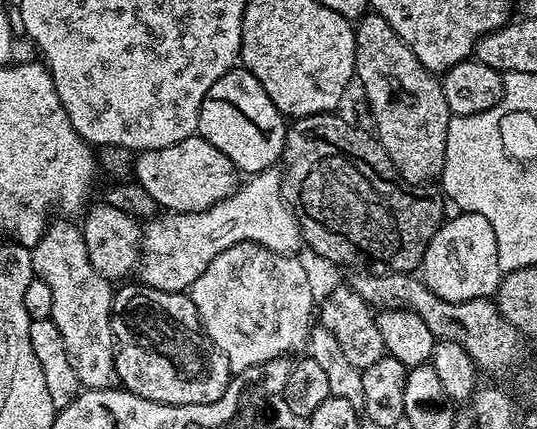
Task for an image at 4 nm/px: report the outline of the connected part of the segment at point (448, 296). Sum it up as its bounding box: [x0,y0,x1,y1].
[421,212,503,302]

